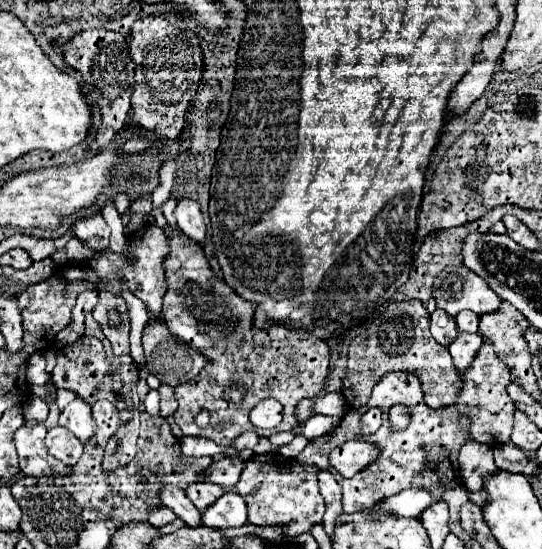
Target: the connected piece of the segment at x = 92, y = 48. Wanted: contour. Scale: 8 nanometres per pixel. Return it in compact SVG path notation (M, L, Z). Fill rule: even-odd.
M86 29L76 33L66 45L62 45L64 61L70 69L82 75L84 99L100 111L100 127L88 149L110 147L116 133L128 125L130 95L134 89L134 61L128 53L128 41L122 33L110 29Z

